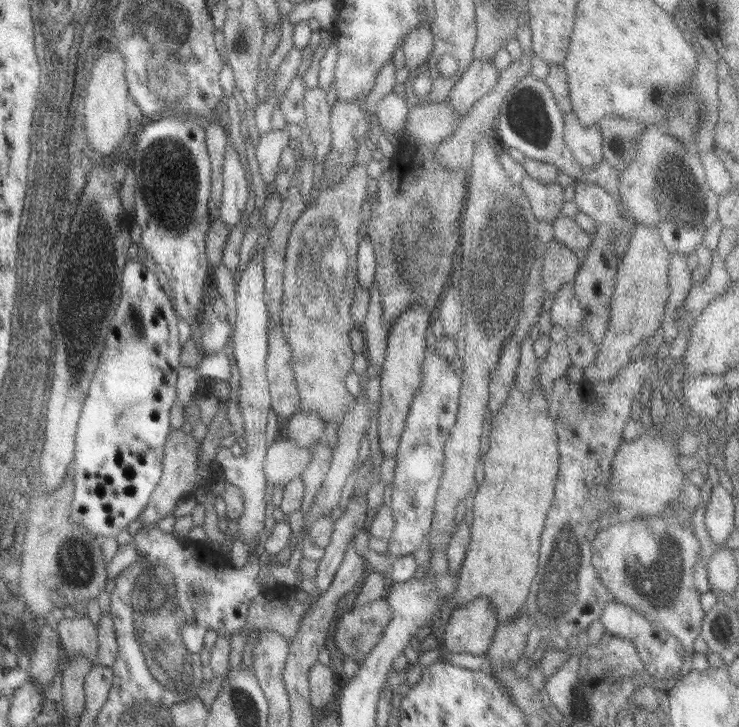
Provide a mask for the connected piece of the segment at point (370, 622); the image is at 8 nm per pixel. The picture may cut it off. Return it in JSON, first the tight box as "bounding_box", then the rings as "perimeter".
{"bounding_box":[333,598,391,663],"perimeter":[[[383,598],[353,607],[337,616],[333,644],[343,659],[359,663],[379,641],[383,627],[391,619]]]}

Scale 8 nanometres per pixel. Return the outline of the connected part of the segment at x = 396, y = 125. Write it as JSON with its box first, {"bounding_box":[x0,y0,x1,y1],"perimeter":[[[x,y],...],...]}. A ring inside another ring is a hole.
{"bounding_box":[374,93,409,133],"perimeter":[[[387,93],[377,101],[374,111],[378,128],[382,133],[401,132],[405,124],[409,105],[406,100],[396,93]]]}

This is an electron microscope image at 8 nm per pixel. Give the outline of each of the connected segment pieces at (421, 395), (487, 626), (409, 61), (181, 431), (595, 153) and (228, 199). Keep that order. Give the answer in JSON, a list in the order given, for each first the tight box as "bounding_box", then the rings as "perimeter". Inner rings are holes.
[{"bounding_box":[387,346,459,558],"perimeter":[[[425,346],[421,376],[405,416],[395,457],[390,512],[394,529],[387,550],[394,558],[411,554],[424,545],[432,522],[436,493],[442,476],[442,451],[458,409],[459,376],[433,348]]]},{"bounding_box":[442,598,497,655],"perimeter":[[[475,598],[452,609],[443,625],[442,638],[447,653],[483,655],[497,628],[495,609],[486,598]]]},{"bounding_box":[402,23,432,71],"perimeter":[[[423,23],[415,30],[409,32],[402,39],[404,67],[412,71],[423,65],[432,50],[432,37],[428,26]]]},{"bounding_box":[136,428,198,529],"perimeter":[[[185,428],[171,429],[168,433],[163,446],[162,472],[159,481],[149,496],[145,507],[139,512],[139,517],[136,519],[144,526],[144,529],[154,526],[159,519],[163,519],[167,514],[171,514],[177,501],[186,498],[193,492],[198,475],[198,443],[195,442],[193,437],[192,433]]]},{"bounding_box":[562,112,602,170],"perimeter":[[[571,112],[562,116],[562,139],[573,160],[585,170],[595,168],[602,161],[602,138],[598,125],[583,125]]]},{"bounding_box":[218,141,247,229],"perimeter":[[[230,141],[225,144],[225,156],[221,164],[222,193],[218,219],[231,229],[237,222],[241,212],[246,209],[247,181],[245,180],[245,163],[234,150]]]}]

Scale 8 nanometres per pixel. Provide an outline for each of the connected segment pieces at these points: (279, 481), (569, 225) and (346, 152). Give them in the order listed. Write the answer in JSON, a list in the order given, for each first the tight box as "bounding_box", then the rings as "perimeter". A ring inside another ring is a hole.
[{"bounding_box":[263,438,312,485],"perimeter":[[[279,438],[268,446],[263,464],[266,485],[284,485],[301,475],[310,462],[312,450],[299,448],[289,439]]]},{"bounding_box":[552,214,589,260],"perimeter":[[[559,214],[552,222],[553,244],[569,249],[579,260],[588,250],[589,235],[580,229],[576,220]]]},{"bounding_box":[323,101,368,182],"perimeter":[[[335,101],[330,107],[329,152],[323,160],[323,172],[333,173],[335,182],[355,163],[358,144],[368,134],[368,116],[355,101]]]}]

